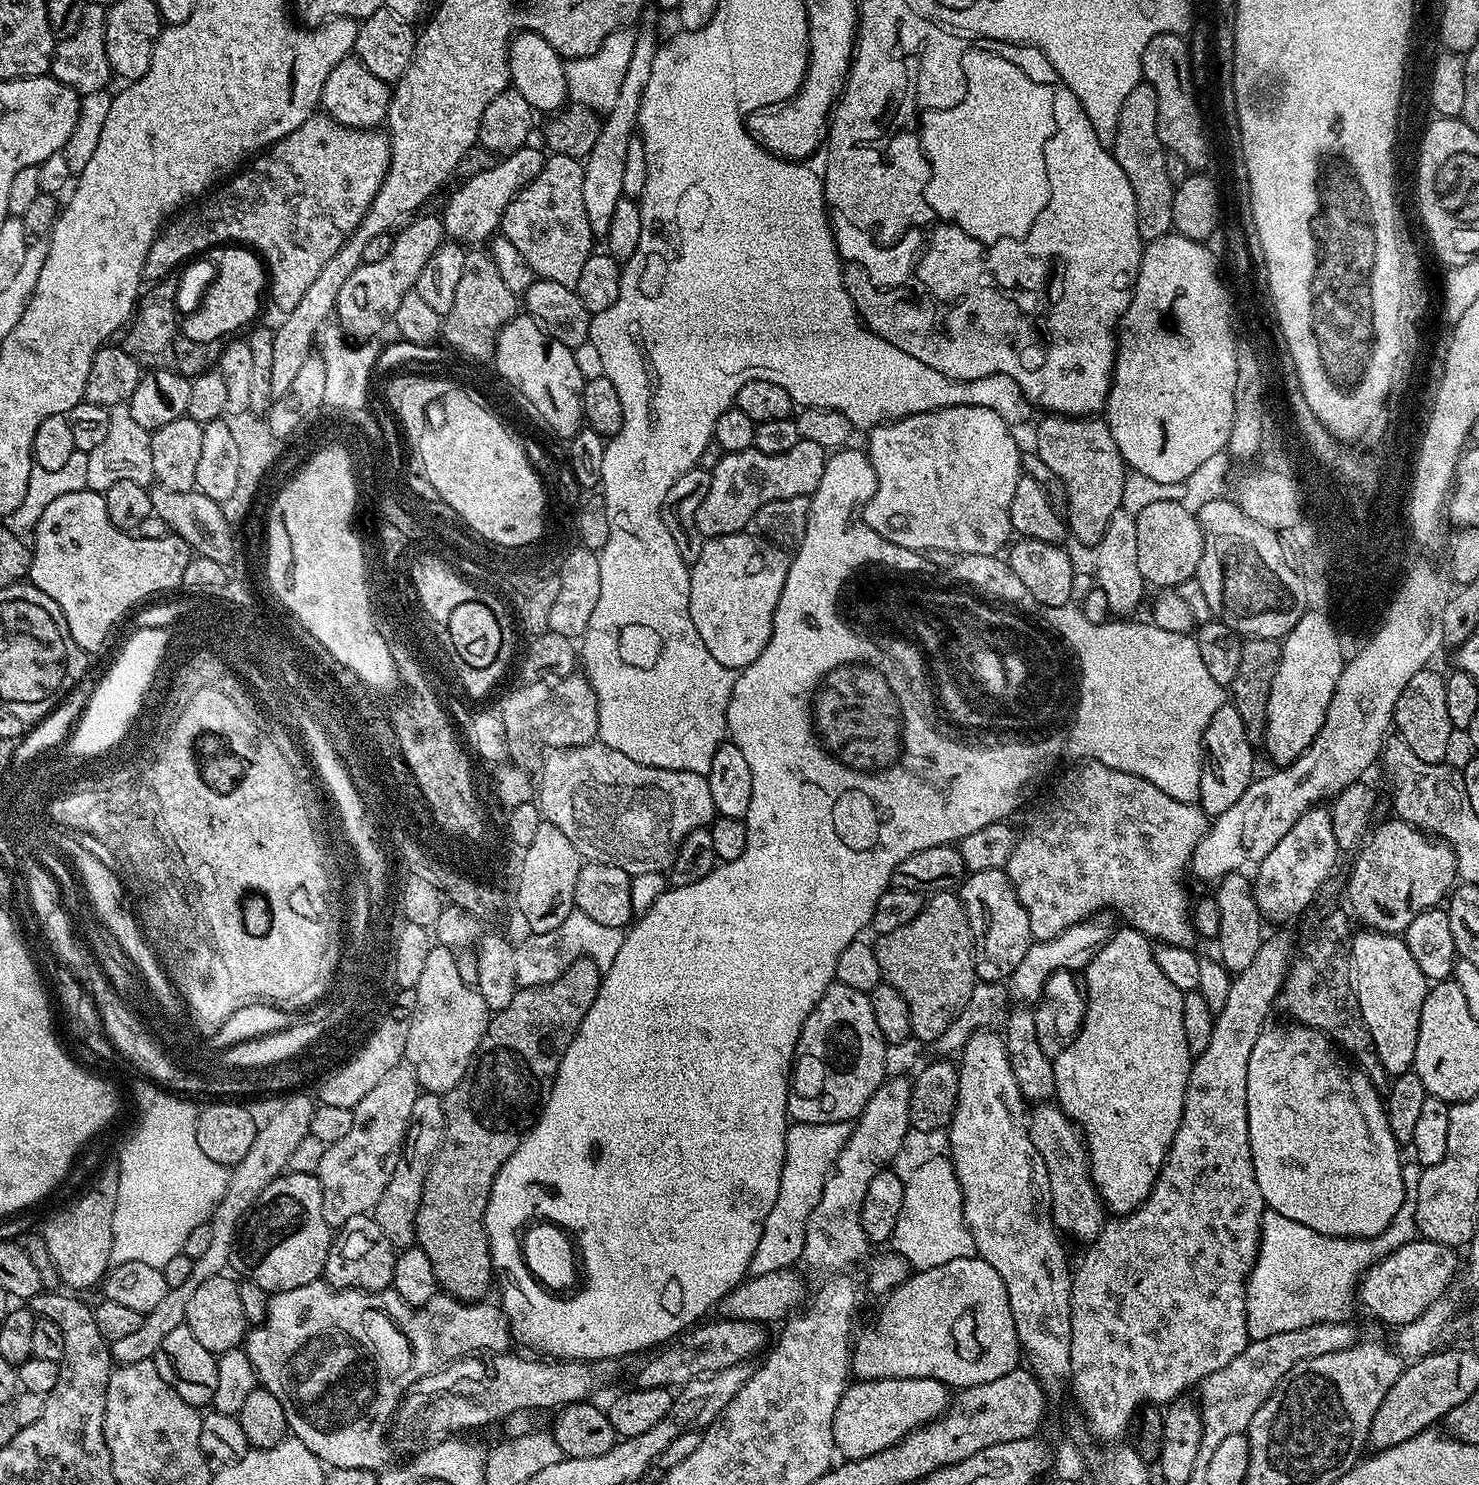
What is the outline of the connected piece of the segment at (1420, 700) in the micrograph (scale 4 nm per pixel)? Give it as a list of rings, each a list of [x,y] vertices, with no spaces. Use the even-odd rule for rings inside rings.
[[[1427,668],[1406,682],[1406,687],[1395,704],[1393,723],[1395,729],[1399,730],[1399,737],[1422,762],[1441,764],[1448,758],[1454,729],[1446,709],[1445,677],[1442,672],[1440,674],[1434,668]]]

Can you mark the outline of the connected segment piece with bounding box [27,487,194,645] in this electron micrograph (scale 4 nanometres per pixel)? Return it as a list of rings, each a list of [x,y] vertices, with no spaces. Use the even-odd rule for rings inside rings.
[[[89,487],[54,498],[54,502],[42,510],[42,518],[38,518],[32,538],[27,579],[35,588],[42,590],[42,594],[58,602],[66,618],[66,626],[70,626],[70,634],[76,635],[79,644],[88,645],[100,644],[100,636],[113,631],[119,625],[116,623],[147,596],[156,596],[171,588],[179,589],[182,574],[194,555],[188,543],[178,535],[152,538],[116,528],[106,514],[104,493],[94,492]]]

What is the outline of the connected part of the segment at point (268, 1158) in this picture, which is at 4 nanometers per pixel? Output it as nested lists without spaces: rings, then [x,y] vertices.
[[[308,1095],[309,1097],[291,1096],[287,1097],[289,1100],[265,1124],[263,1121],[257,1127],[254,1146],[250,1146],[246,1158],[242,1158],[242,1162],[238,1162],[231,1169],[226,1194],[220,1199],[210,1217],[208,1249],[202,1254],[202,1258],[192,1261],[192,1276],[186,1278],[186,1282],[182,1282],[182,1286],[170,1288],[166,1298],[162,1298],[162,1302],[158,1302],[158,1306],[154,1306],[154,1310],[145,1315],[142,1326],[138,1326],[138,1330],[134,1334],[121,1340],[111,1341],[112,1358],[117,1365],[153,1359],[158,1346],[162,1346],[162,1341],[166,1339],[166,1334],[170,1334],[170,1330],[178,1330],[178,1326],[185,1323],[187,1302],[193,1297],[194,1290],[197,1290],[198,1286],[201,1286],[202,1282],[208,1278],[221,1275],[226,1269],[224,1267],[232,1264],[232,1251],[236,1245],[238,1225],[256,1205],[256,1200],[262,1194],[262,1190],[266,1190],[266,1186],[270,1186],[270,1182],[285,1175],[292,1155],[299,1150],[303,1140],[309,1139],[310,1118],[314,1107],[313,1097],[311,1095]]]

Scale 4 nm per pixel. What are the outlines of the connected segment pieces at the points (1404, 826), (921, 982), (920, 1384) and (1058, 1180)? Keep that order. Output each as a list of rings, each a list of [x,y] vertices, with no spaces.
[[[1391,819],[1386,821],[1376,833],[1373,831],[1363,841],[1359,851],[1355,853],[1357,854],[1356,865],[1353,866],[1352,873],[1348,876],[1348,904],[1352,907],[1353,914],[1364,923],[1361,925],[1365,929],[1403,934],[1410,926],[1410,922],[1418,918],[1418,914],[1437,907],[1449,895],[1458,877],[1454,850],[1449,844],[1445,844],[1439,838],[1429,836],[1427,832],[1420,831],[1404,820]]]
[[[955,891],[934,892],[927,897],[924,908],[918,918],[906,922],[899,930],[890,930],[890,934],[876,936],[874,940],[876,957],[883,983],[894,986],[906,998],[906,1006],[910,1006],[910,1022],[912,1036],[915,1039],[934,1042],[962,1014],[962,1010],[970,1002],[970,994],[978,983],[976,978],[976,941],[972,938],[972,927],[966,918],[966,910],[962,906],[959,895]]]
[[[886,1378],[849,1383],[838,1402],[838,1410],[834,1410],[836,1452],[842,1454],[844,1460],[870,1458],[870,1454],[894,1446],[914,1429],[937,1420],[949,1403],[948,1385],[930,1378]]]
[[[1044,1102],[1033,1108],[1036,1109],[1033,1112],[1031,1109],[1028,1133],[1030,1142],[1034,1142],[1034,1150],[1038,1150],[1038,1154],[1042,1154],[1042,1162],[1046,1162],[1046,1174],[1050,1178],[1050,1219],[1065,1237],[1073,1236],[1081,1240],[1081,1245],[1087,1246],[1098,1238],[1098,1234],[1102,1234],[1106,1209],[1092,1181],[1092,1169],[1081,1133],[1055,1103]]]

